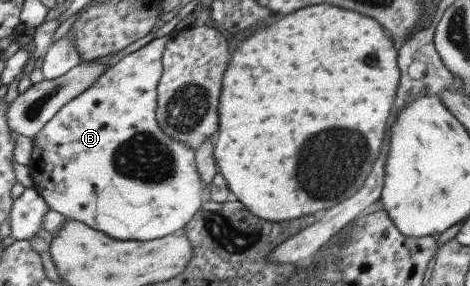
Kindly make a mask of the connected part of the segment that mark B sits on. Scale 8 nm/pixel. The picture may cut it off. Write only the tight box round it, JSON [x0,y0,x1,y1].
[27,31,209,241]

